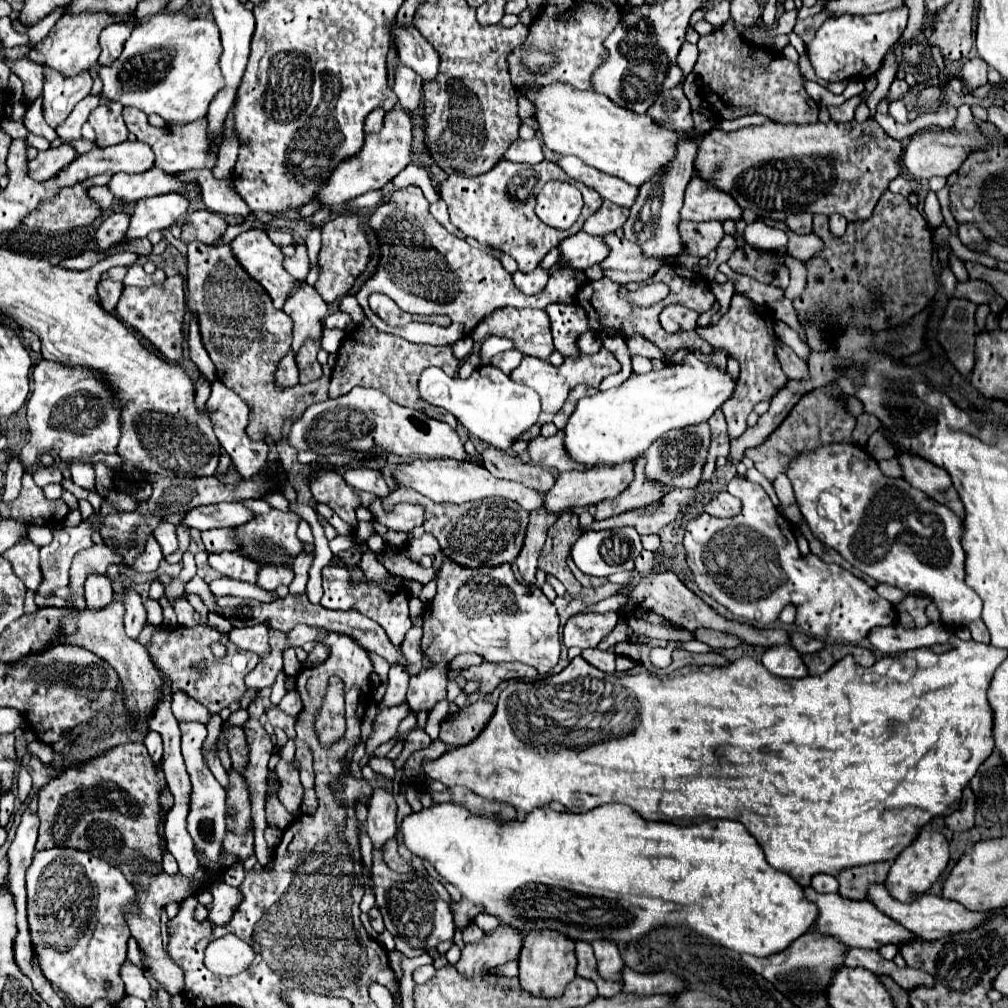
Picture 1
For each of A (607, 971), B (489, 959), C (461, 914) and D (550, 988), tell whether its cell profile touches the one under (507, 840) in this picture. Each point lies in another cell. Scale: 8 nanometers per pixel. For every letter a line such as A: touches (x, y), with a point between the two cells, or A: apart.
A: touches (607, 940)
B: touches (513, 928)
C: touches (473, 903)
D: touches (558, 932)

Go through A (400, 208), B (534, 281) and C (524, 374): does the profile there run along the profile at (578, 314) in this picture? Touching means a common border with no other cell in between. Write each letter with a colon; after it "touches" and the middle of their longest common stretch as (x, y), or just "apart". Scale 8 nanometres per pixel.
A: touches (559, 303)
B: apart
C: touches (572, 356)

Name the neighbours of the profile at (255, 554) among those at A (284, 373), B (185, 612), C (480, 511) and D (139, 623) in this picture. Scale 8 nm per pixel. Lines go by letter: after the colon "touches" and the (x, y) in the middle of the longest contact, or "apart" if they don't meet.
A: apart
B: apart
C: apart
D: apart

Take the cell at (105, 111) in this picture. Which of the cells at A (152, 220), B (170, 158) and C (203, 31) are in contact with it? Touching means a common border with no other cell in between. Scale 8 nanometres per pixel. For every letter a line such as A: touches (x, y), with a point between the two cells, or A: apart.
A: apart
B: touches (124, 120)
C: touches (113, 101)

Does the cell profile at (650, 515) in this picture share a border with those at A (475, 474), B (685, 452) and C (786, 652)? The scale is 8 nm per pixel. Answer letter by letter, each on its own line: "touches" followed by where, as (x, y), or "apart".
A: apart
B: touches (683, 486)
C: apart

